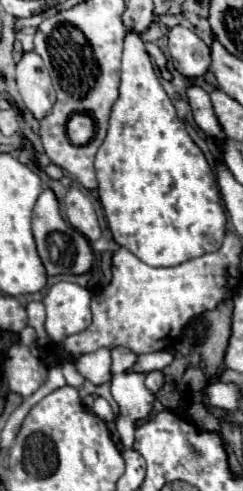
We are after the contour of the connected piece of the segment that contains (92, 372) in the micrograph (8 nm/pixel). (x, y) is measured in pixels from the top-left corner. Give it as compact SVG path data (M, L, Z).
M100 349L92 355L80 355L74 359L76 369L92 383L104 383L110 379L110 351Z

